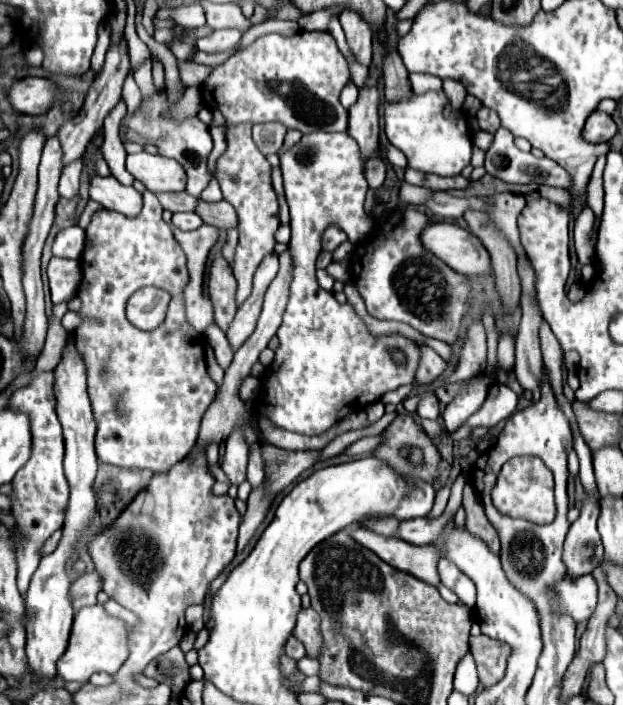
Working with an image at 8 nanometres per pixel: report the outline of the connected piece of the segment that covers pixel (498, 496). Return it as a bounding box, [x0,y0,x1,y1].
[491,456,554,524]

